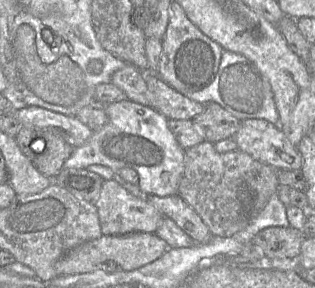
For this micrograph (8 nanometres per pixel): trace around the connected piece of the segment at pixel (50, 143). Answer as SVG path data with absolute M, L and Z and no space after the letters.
M57 128L41 129L40 132L42 133L37 133L37 137L44 137L47 145L32 162L46 177L56 176L64 168L64 163L71 156L74 147Z

